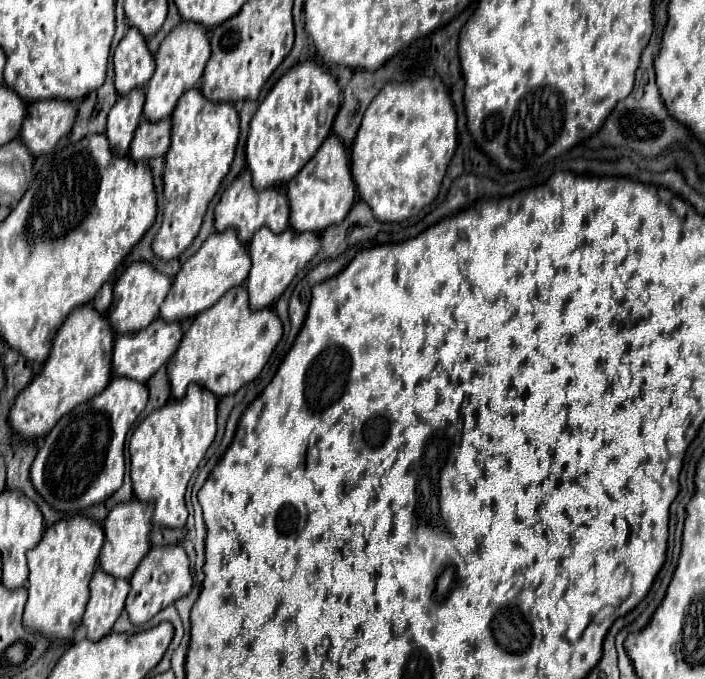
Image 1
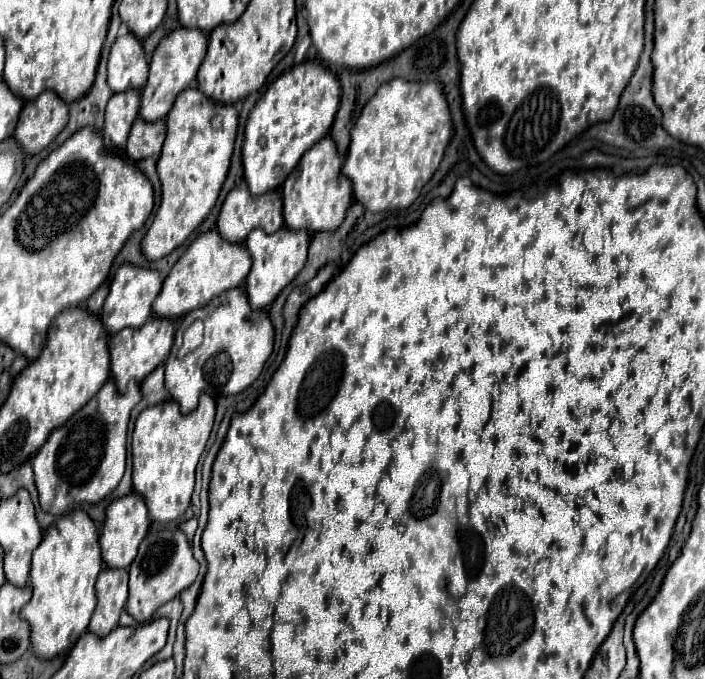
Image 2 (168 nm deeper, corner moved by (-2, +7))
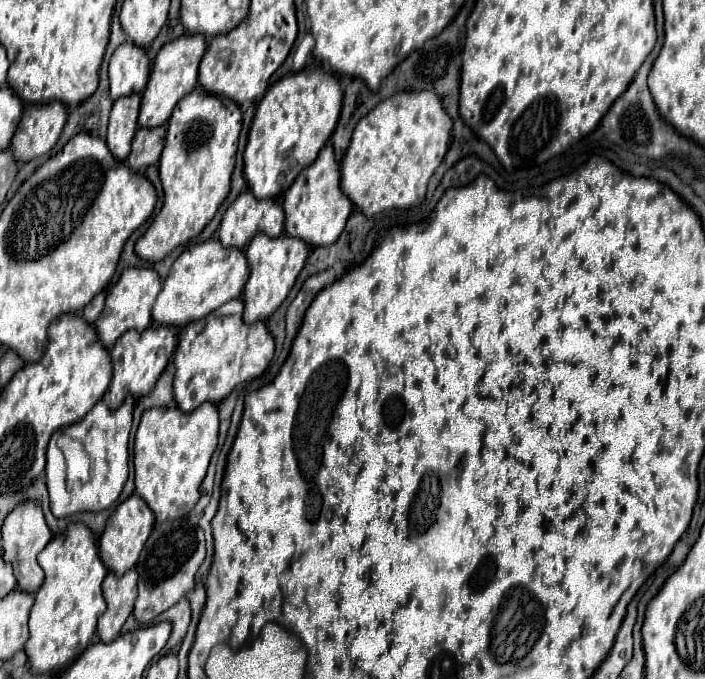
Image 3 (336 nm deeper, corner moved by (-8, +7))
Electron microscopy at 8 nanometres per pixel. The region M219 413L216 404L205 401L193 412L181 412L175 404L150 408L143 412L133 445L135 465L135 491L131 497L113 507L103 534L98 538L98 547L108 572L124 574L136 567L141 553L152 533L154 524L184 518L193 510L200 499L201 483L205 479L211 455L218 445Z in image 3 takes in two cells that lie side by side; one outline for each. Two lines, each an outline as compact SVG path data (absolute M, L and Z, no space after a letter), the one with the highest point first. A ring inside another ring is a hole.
M205 401L193 412L181 412L175 404L150 408L143 412L133 445L135 465L135 491L153 510L156 524L184 518L193 510L200 499L201 483L205 479L211 455L218 445L219 413L216 404Z
M136 493L113 507L112 515L109 516L105 530L97 539L101 561L103 561L108 572L124 574L129 572L129 569L136 567L154 524L156 524L156 518L153 510Z

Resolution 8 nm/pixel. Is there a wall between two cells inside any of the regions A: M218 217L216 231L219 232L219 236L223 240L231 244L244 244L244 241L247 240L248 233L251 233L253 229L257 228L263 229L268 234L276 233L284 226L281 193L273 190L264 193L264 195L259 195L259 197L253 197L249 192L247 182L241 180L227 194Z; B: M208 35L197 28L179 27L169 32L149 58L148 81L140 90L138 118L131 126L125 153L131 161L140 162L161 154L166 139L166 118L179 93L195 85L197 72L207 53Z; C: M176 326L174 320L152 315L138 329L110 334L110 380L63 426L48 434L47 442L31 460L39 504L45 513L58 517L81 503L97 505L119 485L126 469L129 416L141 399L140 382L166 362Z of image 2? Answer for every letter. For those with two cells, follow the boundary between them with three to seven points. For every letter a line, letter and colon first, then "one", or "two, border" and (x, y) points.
A: one
B: two, border (138, 118), (140, 117), (147, 121), (165, 120)
C: two, border (110, 380), (120, 390), (132, 379), (139, 383)

